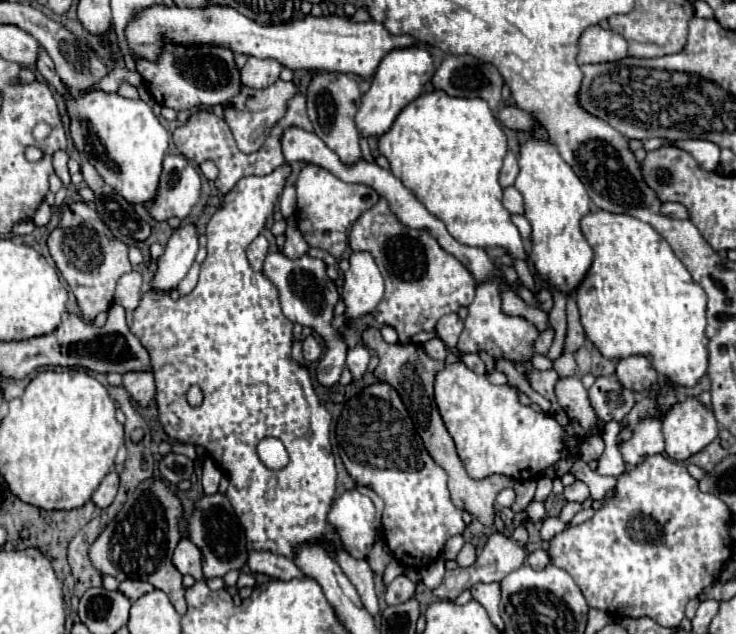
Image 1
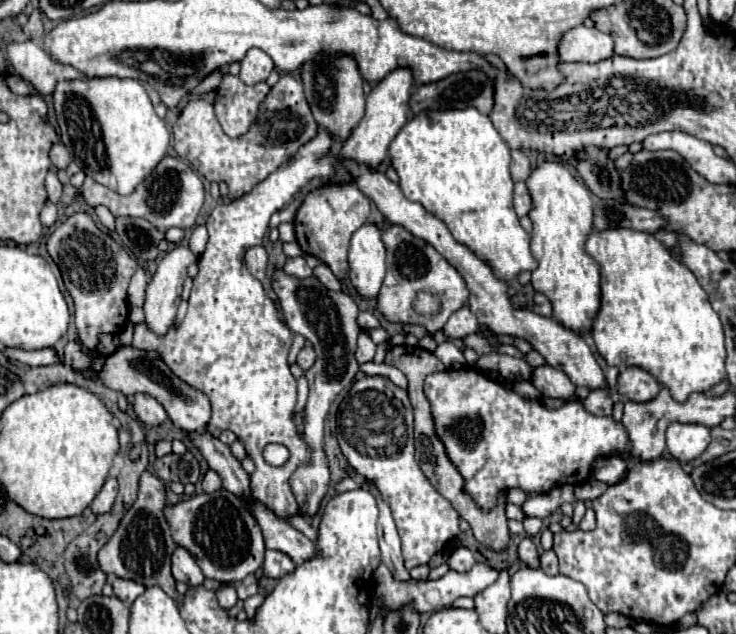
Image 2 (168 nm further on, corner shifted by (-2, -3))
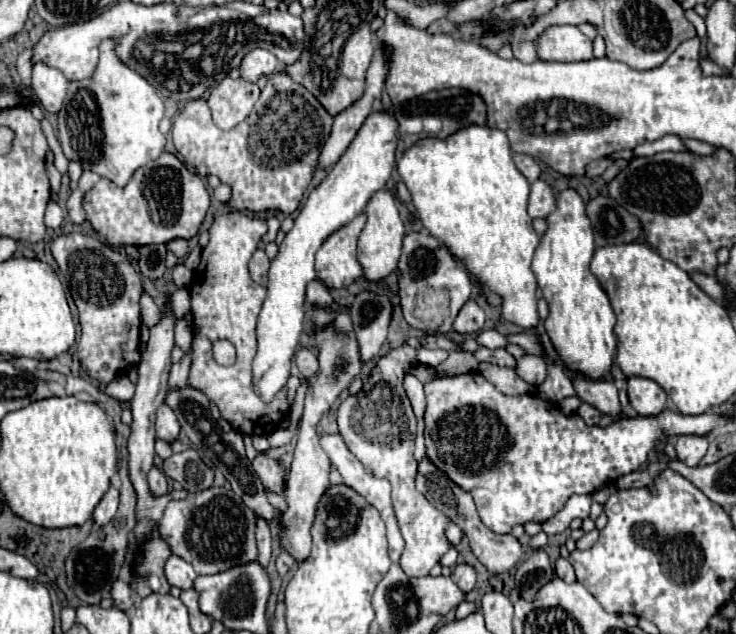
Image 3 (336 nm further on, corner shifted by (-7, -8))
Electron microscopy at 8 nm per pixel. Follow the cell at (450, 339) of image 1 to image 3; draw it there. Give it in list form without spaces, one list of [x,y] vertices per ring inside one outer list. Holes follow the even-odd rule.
[[[469,300],[457,314],[453,330],[457,330],[459,334],[477,334],[479,330],[483,330],[483,324],[485,324],[483,308],[475,300]]]

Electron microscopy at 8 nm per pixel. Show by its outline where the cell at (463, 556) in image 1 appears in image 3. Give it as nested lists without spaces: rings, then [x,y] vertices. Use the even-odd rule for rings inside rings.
[[[457,564],[451,578],[465,594],[475,588],[475,570],[469,564]]]

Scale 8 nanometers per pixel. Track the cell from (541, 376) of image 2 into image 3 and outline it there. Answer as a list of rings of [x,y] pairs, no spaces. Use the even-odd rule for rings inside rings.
[[[521,356],[517,360],[515,372],[529,384],[539,386],[547,376],[547,364],[539,356]]]

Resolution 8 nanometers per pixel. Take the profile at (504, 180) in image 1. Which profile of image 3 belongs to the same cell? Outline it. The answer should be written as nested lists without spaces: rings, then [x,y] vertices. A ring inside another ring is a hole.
[[[513,154],[513,162],[529,182],[535,182],[539,178],[539,164],[529,154]]]

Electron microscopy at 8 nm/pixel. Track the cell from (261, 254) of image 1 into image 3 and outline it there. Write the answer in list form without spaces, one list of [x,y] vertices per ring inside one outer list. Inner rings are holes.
[[[259,248],[259,250],[251,256],[251,260],[249,260],[249,274],[251,274],[251,278],[253,278],[257,284],[265,286],[265,284],[267,284],[267,272],[269,272],[269,258],[267,258],[265,250]]]

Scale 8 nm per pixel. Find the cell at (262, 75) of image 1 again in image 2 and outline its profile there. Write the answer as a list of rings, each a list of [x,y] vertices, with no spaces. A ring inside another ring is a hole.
[[[250,49],[246,57],[240,61],[240,79],[246,85],[256,85],[260,81],[266,81],[270,71],[274,69],[274,61],[260,49]]]

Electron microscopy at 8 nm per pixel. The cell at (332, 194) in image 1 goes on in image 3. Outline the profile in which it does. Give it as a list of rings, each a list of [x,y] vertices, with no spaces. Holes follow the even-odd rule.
[[[359,214],[353,222],[331,234],[317,252],[317,278],[329,288],[347,288],[363,276],[363,268],[357,262],[357,238],[365,226],[365,214]]]

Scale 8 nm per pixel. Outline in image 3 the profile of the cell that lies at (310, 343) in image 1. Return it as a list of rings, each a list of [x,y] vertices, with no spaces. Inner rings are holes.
[[[301,348],[301,350],[297,352],[295,364],[297,364],[299,372],[301,372],[305,378],[309,378],[309,376],[313,376],[313,374],[317,372],[317,356],[315,356],[311,350],[307,350],[307,348]]]

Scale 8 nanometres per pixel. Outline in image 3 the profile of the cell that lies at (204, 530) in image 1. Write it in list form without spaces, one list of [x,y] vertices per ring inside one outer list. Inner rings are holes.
[[[211,486],[187,494],[183,500],[169,502],[159,522],[159,536],[169,544],[169,550],[175,556],[193,564],[197,574],[217,574],[257,558],[255,512],[245,506],[233,490],[223,486]]]

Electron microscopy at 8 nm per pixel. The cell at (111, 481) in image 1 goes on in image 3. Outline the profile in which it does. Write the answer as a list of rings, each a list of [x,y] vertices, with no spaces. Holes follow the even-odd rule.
[[[113,486],[107,490],[107,494],[101,498],[101,502],[97,504],[95,512],[93,512],[93,520],[97,526],[105,526],[117,512],[119,506],[119,490],[115,490]]]

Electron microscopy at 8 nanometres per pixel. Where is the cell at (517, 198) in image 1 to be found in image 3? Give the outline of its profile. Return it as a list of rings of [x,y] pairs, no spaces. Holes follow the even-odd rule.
[[[537,180],[531,184],[531,196],[529,196],[529,216],[531,218],[547,218],[555,208],[555,194],[553,190],[543,182]]]

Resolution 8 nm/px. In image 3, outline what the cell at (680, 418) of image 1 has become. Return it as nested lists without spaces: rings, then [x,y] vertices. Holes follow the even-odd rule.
[[[679,436],[675,442],[677,458],[687,466],[697,466],[705,456],[709,440],[705,436]]]

